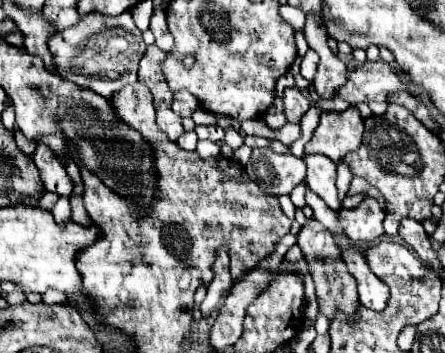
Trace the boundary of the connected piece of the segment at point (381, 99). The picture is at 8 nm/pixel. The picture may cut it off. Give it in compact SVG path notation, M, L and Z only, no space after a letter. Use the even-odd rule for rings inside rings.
M366 62L362 68L350 72L348 82L338 90L338 98L350 104L366 102L376 116L386 114L388 96L408 92L408 84L386 62Z

